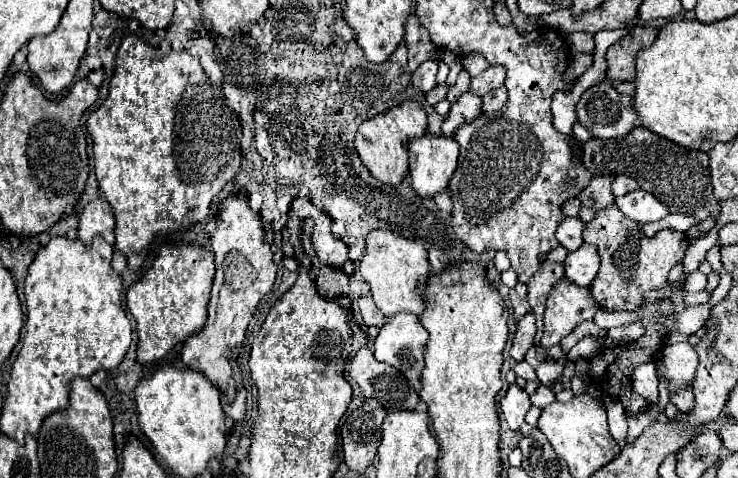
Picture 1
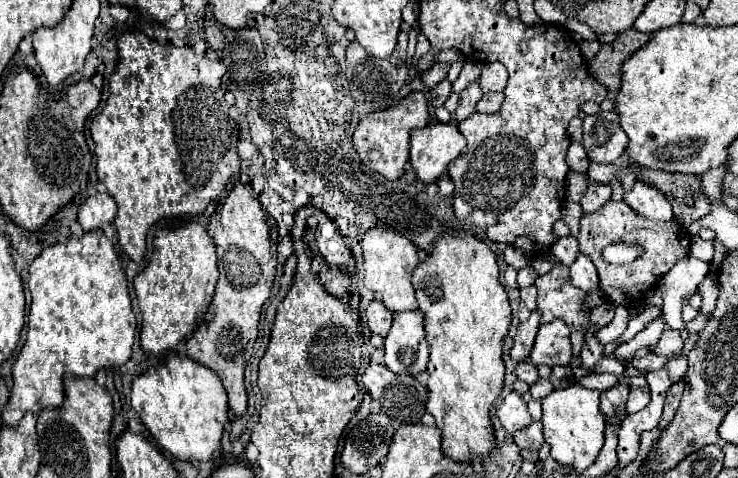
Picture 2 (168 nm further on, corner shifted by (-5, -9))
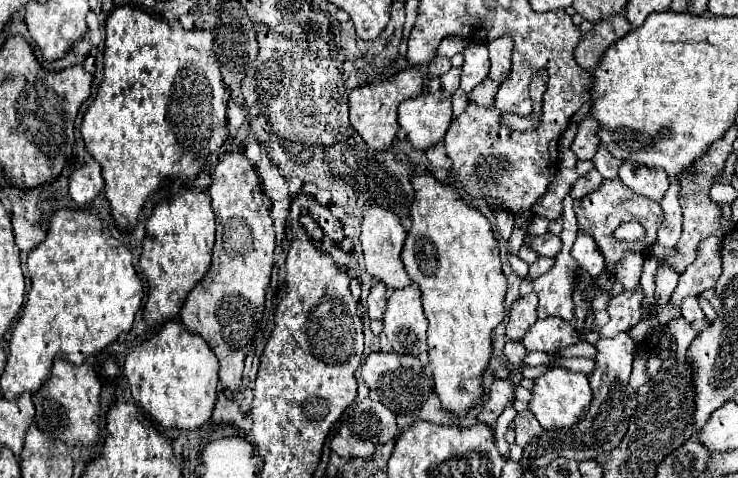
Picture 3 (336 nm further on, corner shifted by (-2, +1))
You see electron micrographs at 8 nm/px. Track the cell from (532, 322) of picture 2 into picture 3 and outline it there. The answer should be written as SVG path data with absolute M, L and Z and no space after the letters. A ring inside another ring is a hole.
M531 292L513 302L511 312L509 312L507 338L521 340L523 334L535 324L535 320L537 320L537 294Z

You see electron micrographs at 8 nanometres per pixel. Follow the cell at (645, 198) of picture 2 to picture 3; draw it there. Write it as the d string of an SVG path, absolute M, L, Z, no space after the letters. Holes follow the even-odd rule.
M625 160L619 166L619 180L625 186L629 186L633 192L647 196L655 202L659 202L669 188L665 170L655 170L655 168L649 168L631 160Z

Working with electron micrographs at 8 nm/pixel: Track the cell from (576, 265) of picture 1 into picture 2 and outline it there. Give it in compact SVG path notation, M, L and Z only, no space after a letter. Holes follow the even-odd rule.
M580 254L576 258L576 262L570 266L570 280L574 286L578 286L584 292L594 292L600 288L598 272L596 272L596 266L590 260L590 256Z

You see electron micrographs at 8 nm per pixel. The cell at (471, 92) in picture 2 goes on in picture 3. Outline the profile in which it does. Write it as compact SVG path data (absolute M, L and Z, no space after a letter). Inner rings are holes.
M469 42L465 48L465 62L463 62L463 76L461 88L471 92L479 82L483 82L489 74L489 54L483 42Z

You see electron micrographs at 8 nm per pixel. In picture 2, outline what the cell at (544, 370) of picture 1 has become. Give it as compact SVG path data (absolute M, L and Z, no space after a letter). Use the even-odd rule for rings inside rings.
M540 378L536 384L530 386L532 398L544 398L544 396L548 396L550 392L552 392L552 384L550 384L550 380L546 380L546 378Z

